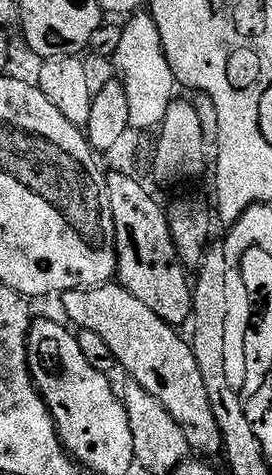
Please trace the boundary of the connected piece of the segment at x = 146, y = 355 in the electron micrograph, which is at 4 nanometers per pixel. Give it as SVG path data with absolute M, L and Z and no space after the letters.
M118 282L67 290L61 295L60 302L67 316L76 324L75 327L102 336L117 365L126 369L140 388L156 396L172 420L180 424L191 451L199 450L202 456L223 453L222 433L216 424L212 404L208 404L208 388L204 388L204 376L200 376L200 364L196 364L194 347L179 335L181 333L175 327L156 316Z

